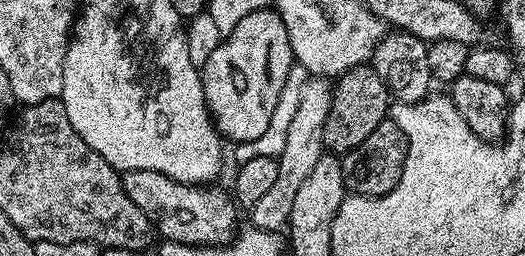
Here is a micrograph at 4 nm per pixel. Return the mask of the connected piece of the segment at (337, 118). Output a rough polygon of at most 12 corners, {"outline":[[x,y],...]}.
{"outline":[[370,65],[333,84],[323,146],[342,157],[388,118]]}

